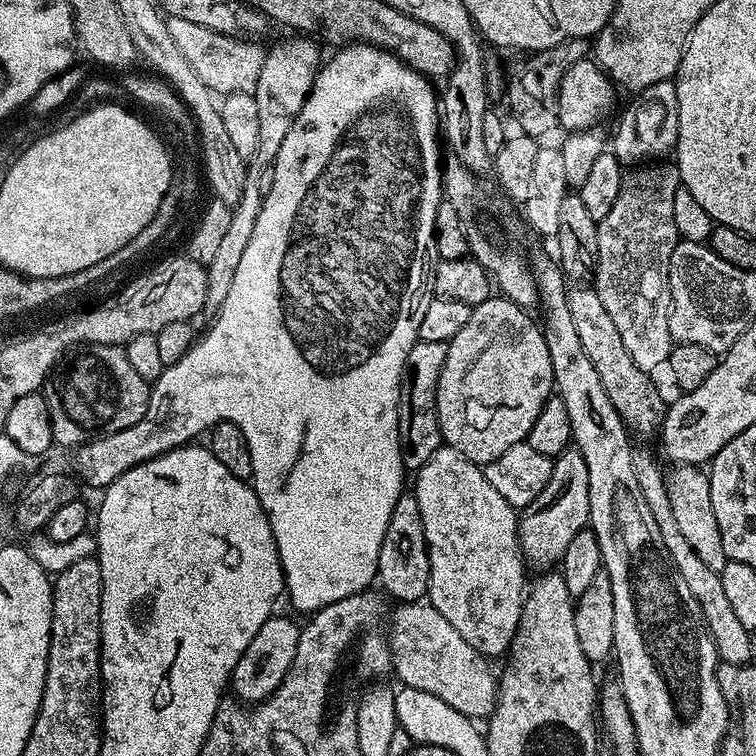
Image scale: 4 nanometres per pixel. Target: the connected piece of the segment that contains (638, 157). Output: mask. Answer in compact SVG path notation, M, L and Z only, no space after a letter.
M663 80L637 93L623 112L616 132L612 151L621 165L638 166L658 159L675 149L678 136L677 88L672 80Z

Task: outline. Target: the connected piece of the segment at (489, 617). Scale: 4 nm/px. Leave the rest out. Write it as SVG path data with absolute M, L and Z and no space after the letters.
M441 446L418 469L415 476L416 489L414 489L414 495L418 502L418 510L422 513L422 530L426 534L426 546L428 547L428 557L430 558L427 603L431 604L434 610L438 610L439 614L442 614L454 626L454 629L462 634L462 638L473 647L474 651L480 653L485 658L500 656L503 652L505 655L511 649L512 639L516 637L516 631L520 626L520 615L524 609L524 597L526 595L526 580L524 584L526 561L523 552L520 550L520 535L516 529L518 523L517 509L512 508L510 502L506 502L506 498L502 498L502 494L498 494L498 490L494 490L494 486L490 486L490 482L486 482L481 465L470 462L470 458L466 458L466 454L458 454L458 450L447 446Z

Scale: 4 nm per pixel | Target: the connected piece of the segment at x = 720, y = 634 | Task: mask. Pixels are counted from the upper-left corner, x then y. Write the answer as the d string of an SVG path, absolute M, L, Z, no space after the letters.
M635 443L631 450L630 459L633 473L637 476L638 488L642 492L642 498L645 499L650 514L653 515L654 522L657 523L658 530L662 533L663 545L666 546L667 553L670 554L671 560L682 575L682 580L686 582L686 586L694 594L695 600L702 610L708 632L712 636L712 641L715 642L717 657L723 663L730 665L749 663L753 659L751 631L744 627L735 616L734 610L731 609L731 603L727 600L719 573L707 566L706 562L702 561L702 558L687 544L686 538L679 533L678 522L675 521L674 510L671 509L667 479L663 470L661 472L658 468L651 448L646 444L649 443Z

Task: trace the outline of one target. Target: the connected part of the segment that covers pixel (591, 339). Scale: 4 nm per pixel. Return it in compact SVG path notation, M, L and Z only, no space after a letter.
M572 286L567 289L570 306L570 318L574 318L574 330L582 342L582 350L590 357L590 363L598 378L602 381L602 390L614 402L614 410L624 419L624 426L640 438L655 437L664 423L666 400L660 397L658 389L652 385L653 377L638 368L634 358L626 354L626 346L622 346L622 338L618 338L618 330L614 330L614 322L602 306L602 298L598 298L595 287Z

